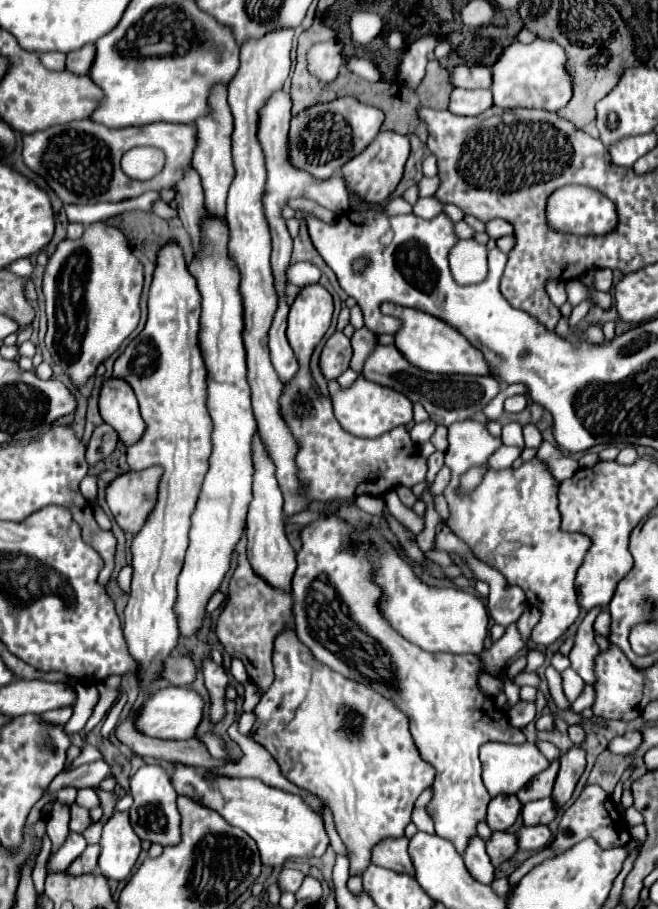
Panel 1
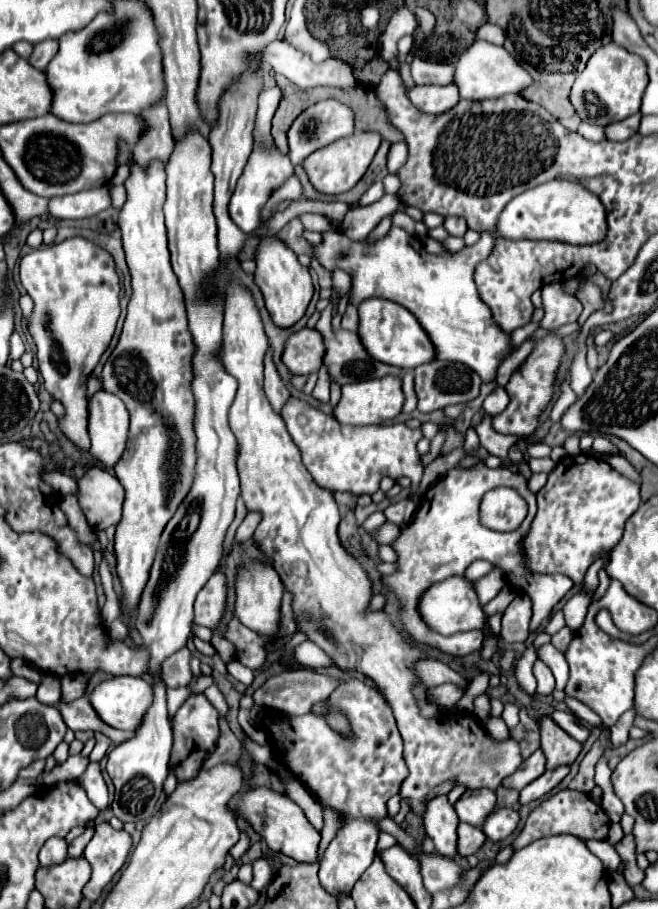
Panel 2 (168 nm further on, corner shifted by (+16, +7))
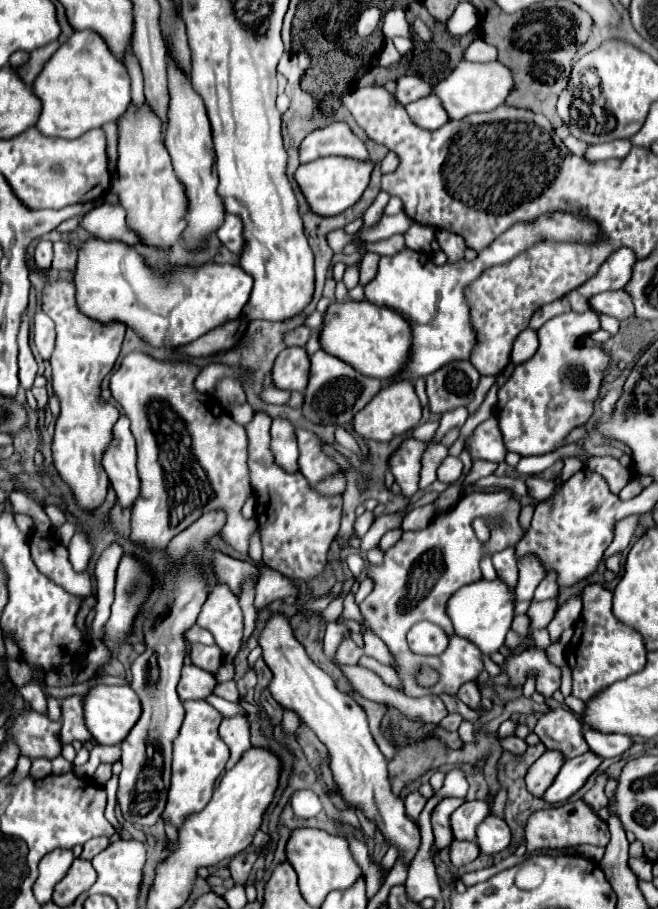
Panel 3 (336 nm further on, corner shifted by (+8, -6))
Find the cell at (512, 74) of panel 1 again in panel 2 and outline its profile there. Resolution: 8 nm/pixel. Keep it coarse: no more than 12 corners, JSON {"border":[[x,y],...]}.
{"border":[[474,41],[456,61],[460,99],[520,93],[532,77],[504,47]]}

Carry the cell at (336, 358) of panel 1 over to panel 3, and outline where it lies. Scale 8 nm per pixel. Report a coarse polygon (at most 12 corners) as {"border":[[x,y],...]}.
{"border":[[286,348],[276,358],[272,382],[302,392],[308,384],[310,356]]}

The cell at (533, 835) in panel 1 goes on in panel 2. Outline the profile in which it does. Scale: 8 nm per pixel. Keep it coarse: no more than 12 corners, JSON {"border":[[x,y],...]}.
{"border":[[496,809],[482,831],[490,841],[502,841],[516,829],[514,809]]}

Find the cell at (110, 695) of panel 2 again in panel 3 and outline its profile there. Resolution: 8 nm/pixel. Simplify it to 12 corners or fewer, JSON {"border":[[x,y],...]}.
{"border":[[94,686],[84,718],[98,744],[120,744],[140,718],[130,686]]}

